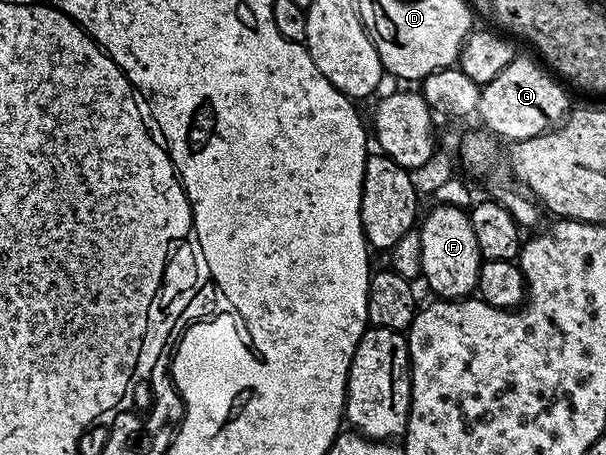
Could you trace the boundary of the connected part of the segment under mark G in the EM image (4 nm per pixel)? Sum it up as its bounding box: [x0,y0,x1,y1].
[478,55,568,143]

